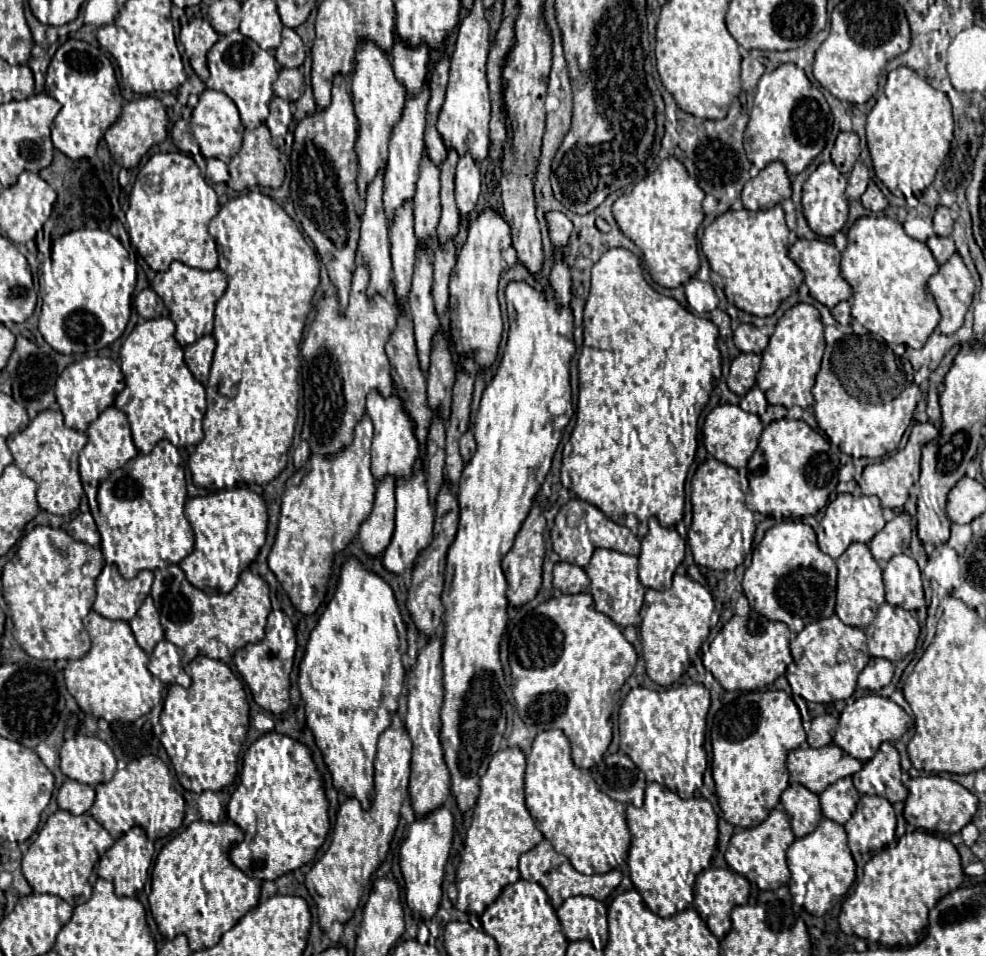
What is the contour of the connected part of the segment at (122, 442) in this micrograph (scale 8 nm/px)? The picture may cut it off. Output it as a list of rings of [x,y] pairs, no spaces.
[[[117,407],[105,409],[87,429],[87,445],[83,447],[79,455],[79,473],[81,473],[81,483],[87,493],[87,497],[97,495],[99,483],[103,483],[113,471],[121,469],[127,461],[135,459],[139,455],[133,439],[131,439],[131,429],[129,421],[123,411],[117,411]]]

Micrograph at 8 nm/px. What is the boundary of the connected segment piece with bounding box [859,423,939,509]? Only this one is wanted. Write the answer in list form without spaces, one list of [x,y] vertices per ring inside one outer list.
[[[915,423],[913,431],[909,435],[907,445],[897,451],[895,455],[891,455],[889,459],[883,459],[879,463],[867,465],[863,469],[862,483],[859,484],[861,491],[866,496],[875,495],[881,499],[883,507],[903,507],[903,503],[909,497],[909,487],[919,479],[919,461],[921,461],[921,447],[923,443],[929,443],[933,439],[939,437],[939,431],[931,425],[931,423]]]

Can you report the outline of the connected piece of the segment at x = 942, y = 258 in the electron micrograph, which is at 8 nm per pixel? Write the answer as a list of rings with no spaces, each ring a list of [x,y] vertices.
[[[933,235],[933,237],[927,239],[927,247],[931,249],[931,253],[933,253],[933,257],[935,257],[935,261],[939,265],[947,263],[947,259],[955,253],[955,243],[953,243],[951,237],[937,237],[937,235]]]

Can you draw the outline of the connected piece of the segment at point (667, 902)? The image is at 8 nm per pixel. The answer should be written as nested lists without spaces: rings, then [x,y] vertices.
[[[649,783],[643,807],[627,807],[631,849],[627,857],[629,875],[647,907],[659,917],[673,917],[693,903],[695,877],[709,869],[717,847],[717,815],[703,797],[681,799],[677,793]]]

